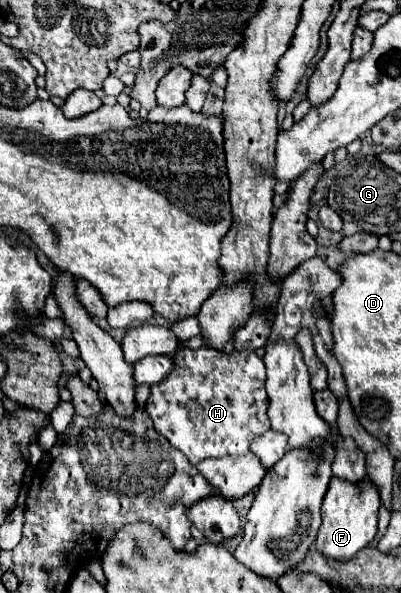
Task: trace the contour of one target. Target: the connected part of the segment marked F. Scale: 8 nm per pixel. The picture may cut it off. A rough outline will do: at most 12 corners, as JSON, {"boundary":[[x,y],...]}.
{"boundary":[[332,479],[316,549],[350,561],[376,537],[378,491]]}

